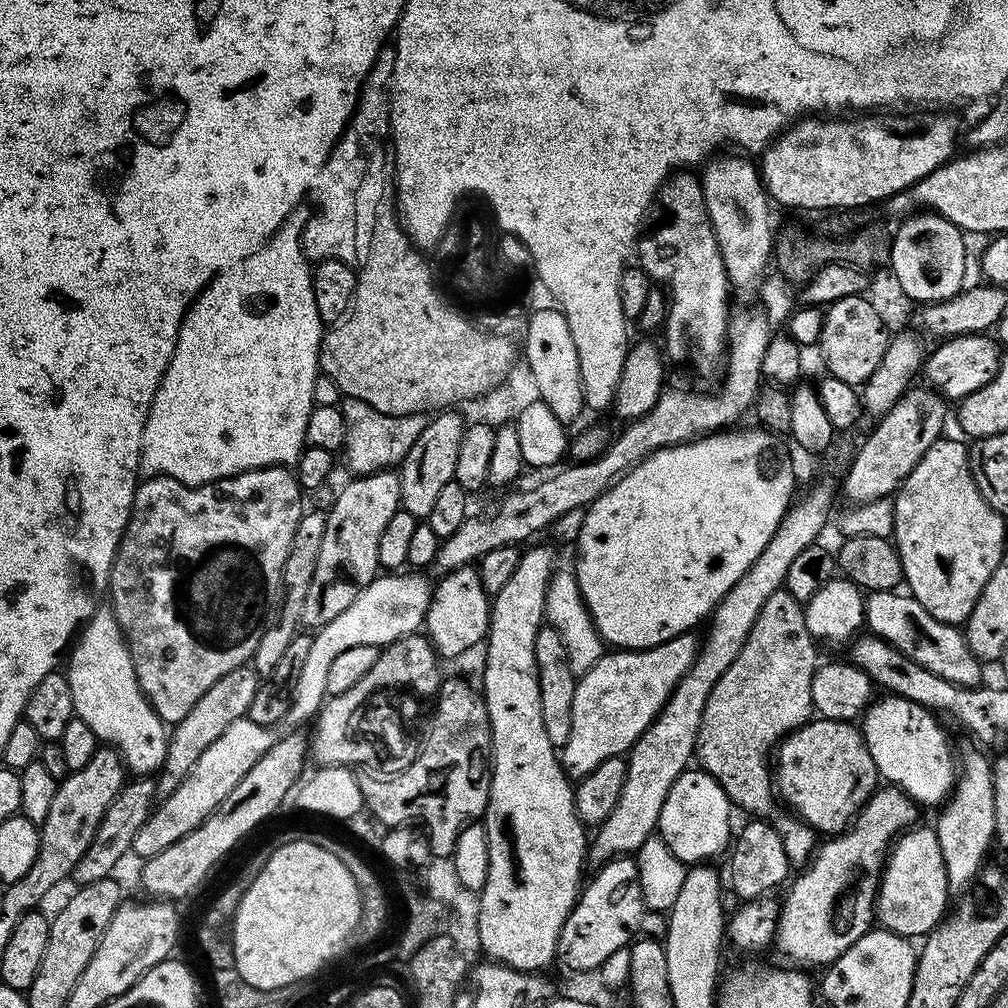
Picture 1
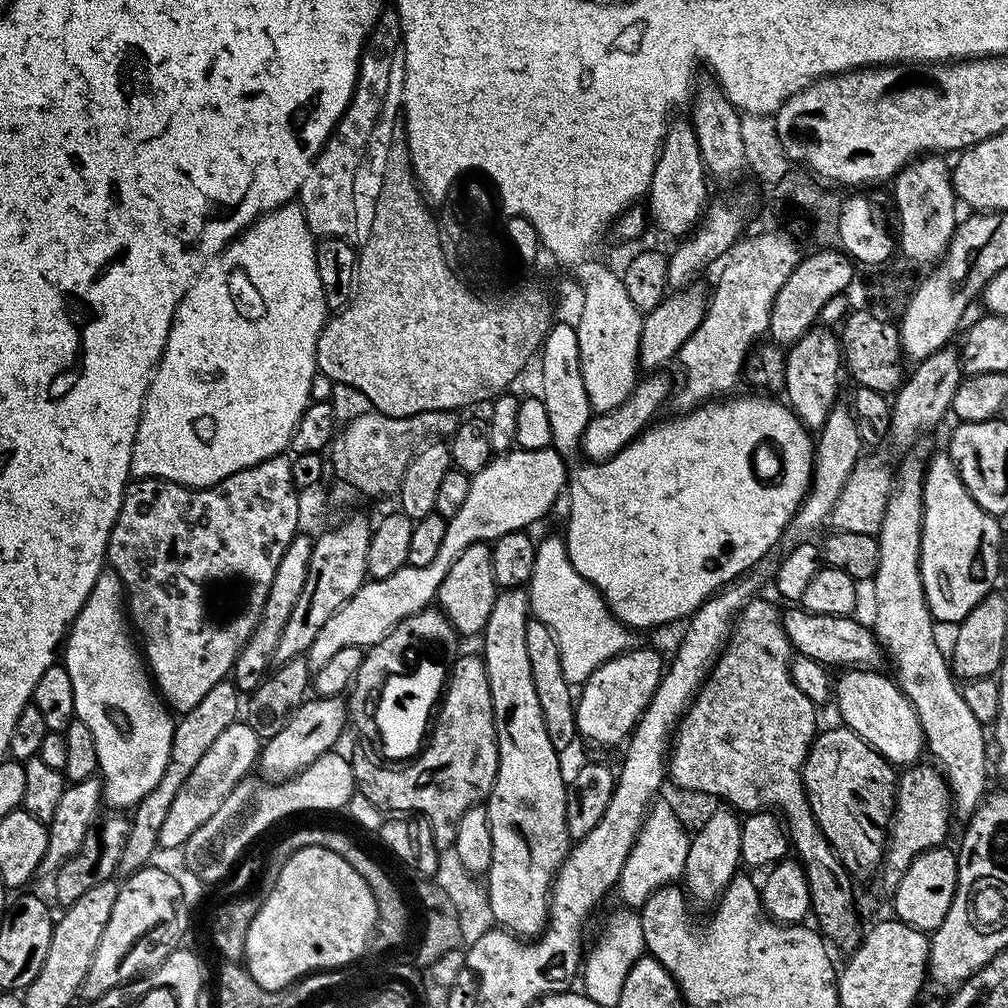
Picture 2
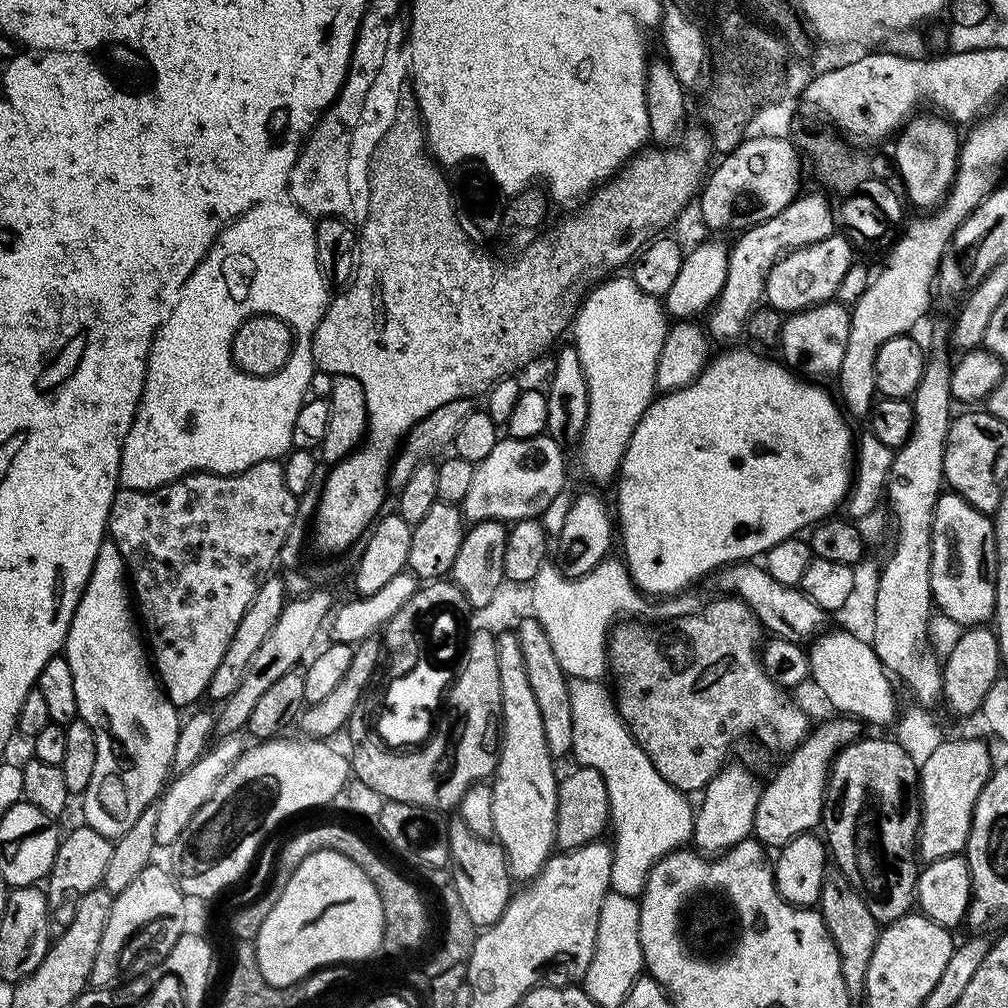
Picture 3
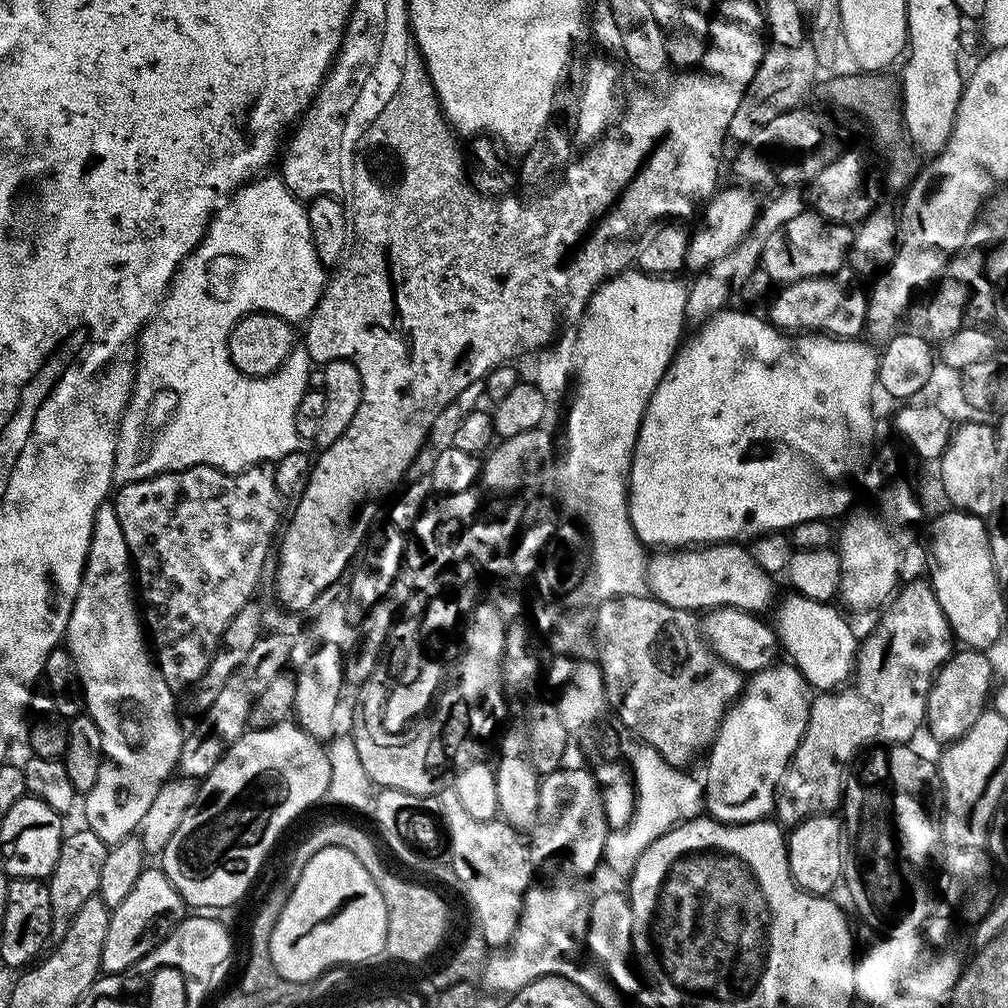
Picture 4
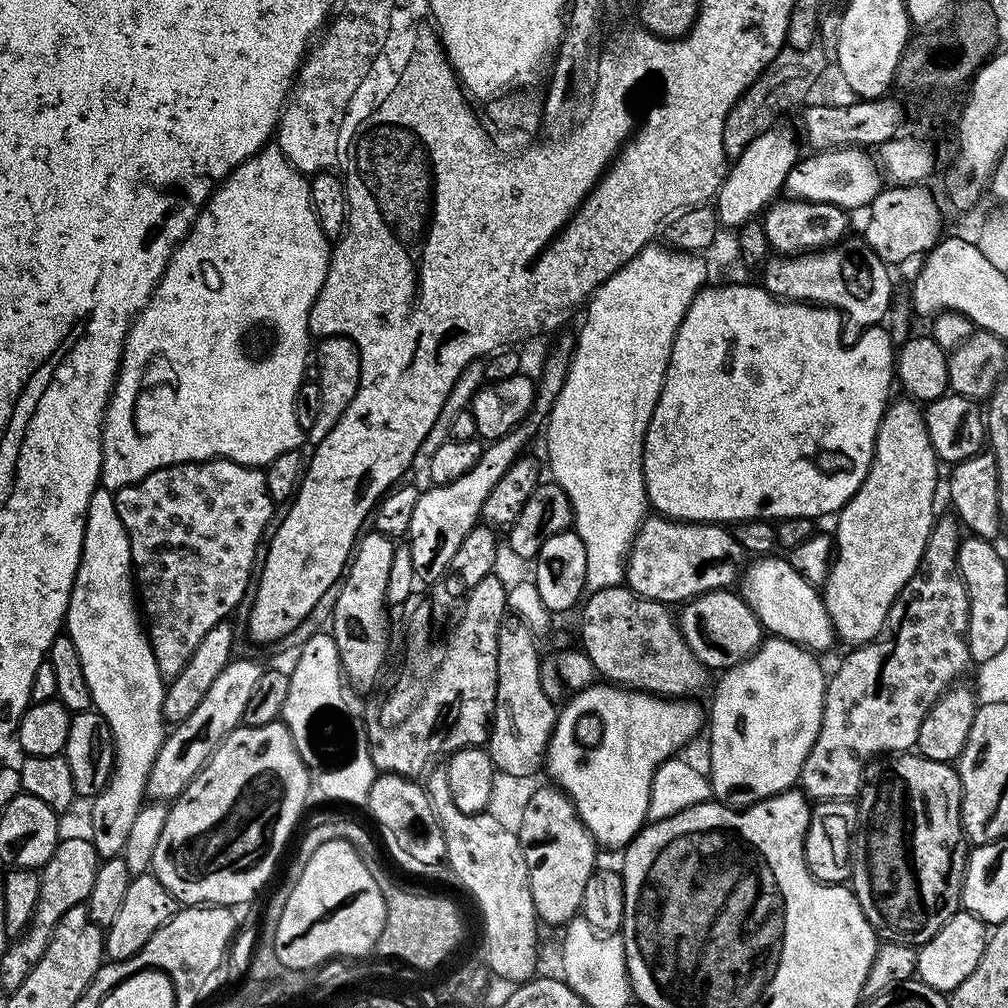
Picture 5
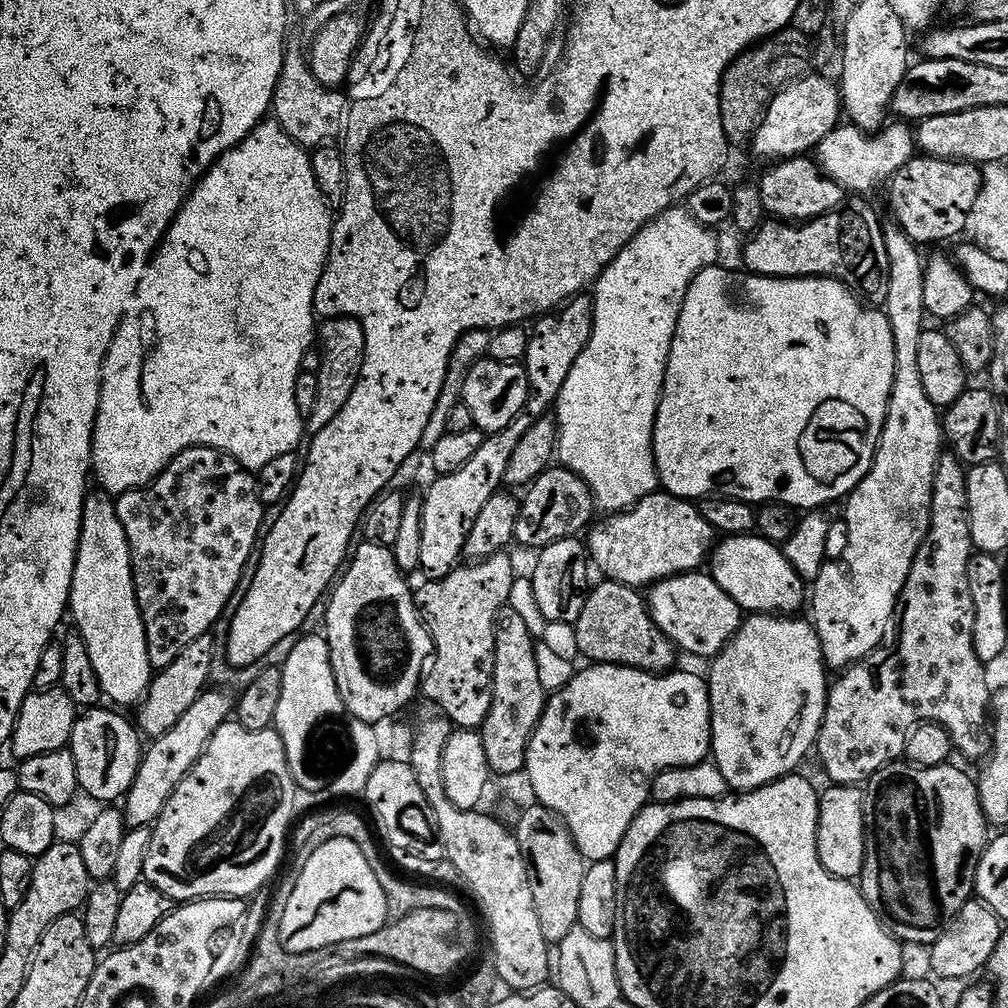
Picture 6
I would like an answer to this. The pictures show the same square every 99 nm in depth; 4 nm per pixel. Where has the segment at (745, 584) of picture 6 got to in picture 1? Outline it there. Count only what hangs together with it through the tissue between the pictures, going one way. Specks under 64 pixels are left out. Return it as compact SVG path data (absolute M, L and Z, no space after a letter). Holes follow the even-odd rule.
M891 694L881 695L870 704L862 717L864 743L870 750L870 758L874 758L874 766L881 777L884 776L889 785L900 788L917 805L940 804L948 800L953 785L958 779L958 764L952 761L952 748L948 745L948 736L940 729L941 721L921 704L911 704L906 698Z

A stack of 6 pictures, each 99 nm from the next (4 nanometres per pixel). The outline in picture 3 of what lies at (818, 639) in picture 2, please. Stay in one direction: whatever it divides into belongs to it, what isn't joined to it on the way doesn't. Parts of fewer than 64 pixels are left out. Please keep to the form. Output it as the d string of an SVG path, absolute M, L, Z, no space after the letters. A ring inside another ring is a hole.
M759 563L728 564L725 568L716 569L714 579L717 593L744 600L746 606L750 606L752 613L760 619L761 629L768 631L769 628L773 637L803 645L820 636L826 628L824 623L829 623L829 613L824 612L818 602L811 600L799 587L782 586L782 582L770 578L770 574Z

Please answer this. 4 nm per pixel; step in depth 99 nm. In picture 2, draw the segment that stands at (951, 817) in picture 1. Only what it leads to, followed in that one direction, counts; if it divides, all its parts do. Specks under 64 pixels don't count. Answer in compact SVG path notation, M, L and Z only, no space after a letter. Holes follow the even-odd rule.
M919 440L914 443L903 455L905 457L899 468L897 466L892 498L887 502L886 516L883 518L882 526L876 536L879 542L879 562L878 570L872 579L875 608L872 629L880 641L881 647L884 648L885 653L890 660L893 660L897 668L896 672L894 671L894 676L901 692L911 702L915 713L918 714L927 751L932 752L945 774L955 815L967 818L972 815L987 791L988 772L990 776L989 767L988 770L986 768L988 736L984 725L978 718L974 717L970 706L966 705L963 691L957 684L947 655L945 651L943 654L936 640L934 630L936 624L925 600L920 570L921 518L924 516L924 469L927 467L927 461L932 452L925 442Z

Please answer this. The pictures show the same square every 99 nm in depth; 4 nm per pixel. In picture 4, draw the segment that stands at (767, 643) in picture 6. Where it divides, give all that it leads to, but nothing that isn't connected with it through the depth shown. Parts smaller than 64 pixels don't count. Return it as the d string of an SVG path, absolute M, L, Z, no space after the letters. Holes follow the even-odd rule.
M777 662L771 668L753 672L747 677L744 691L722 718L716 741L706 753L708 780L703 781L704 807L713 820L721 820L723 824L749 824L773 815L776 793L780 791L780 784L808 725L808 692L808 681L791 662Z

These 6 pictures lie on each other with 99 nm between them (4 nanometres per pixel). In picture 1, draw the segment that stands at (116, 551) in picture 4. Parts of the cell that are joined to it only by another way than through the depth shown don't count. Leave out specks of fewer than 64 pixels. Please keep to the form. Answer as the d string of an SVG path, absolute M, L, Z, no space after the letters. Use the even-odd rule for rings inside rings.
M97 607L79 633L78 639L71 645L72 657L68 660L66 675L70 682L70 694L74 694L76 716L90 726L97 741L114 746L124 760L125 769L132 774L152 774L163 768L168 745L169 729L158 718L158 714L144 697L144 691L138 686L138 678L134 674L132 655L128 643L124 641L122 630L116 621L116 615L107 607Z

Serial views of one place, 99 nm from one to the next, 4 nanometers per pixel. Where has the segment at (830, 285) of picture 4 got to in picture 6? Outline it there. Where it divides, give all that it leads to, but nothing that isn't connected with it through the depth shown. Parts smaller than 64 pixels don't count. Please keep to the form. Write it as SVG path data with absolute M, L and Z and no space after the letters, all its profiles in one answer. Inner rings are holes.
M867 199L850 200L839 210L805 220L799 226L775 218L765 219L743 241L743 267L758 276L833 276L866 300L868 296L869 305L883 305L888 285L888 259L882 220L864 201Z

